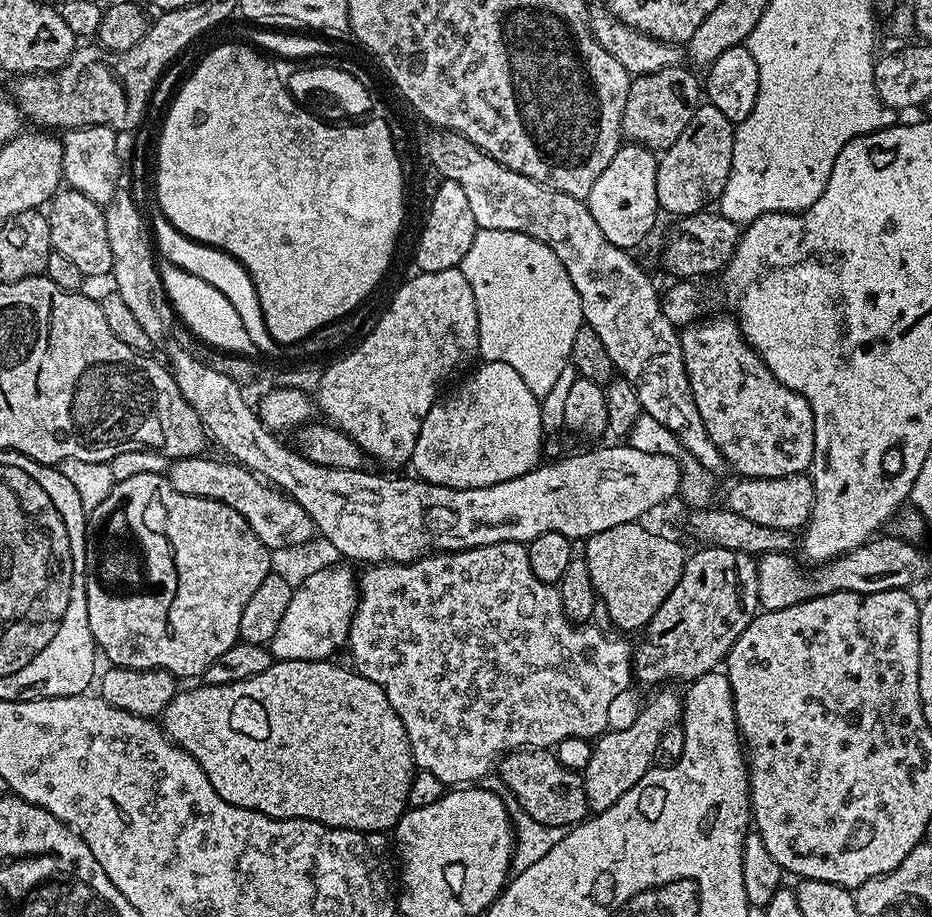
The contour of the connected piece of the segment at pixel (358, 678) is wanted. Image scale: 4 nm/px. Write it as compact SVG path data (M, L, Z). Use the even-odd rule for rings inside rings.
M331 659L327 660L276 660L270 666L270 670L262 670L262 674L251 676L245 680L239 680L233 684L206 684L201 683L200 688L188 688L177 691L176 697L165 706L162 713L162 727L164 735L170 737L182 750L186 750L198 762L198 766L202 766L202 770L206 770L206 778L210 778L210 786L214 786L214 790L218 790L218 794L222 794L222 798L226 798L226 802L230 802L234 806L242 806L246 810L254 810L266 814L270 818L278 818L279 820L313 820L319 824L325 824L331 828L349 828L355 832L383 832L395 829L396 824L403 818L408 808L408 795L410 794L410 782L414 775L414 765L412 762L412 751L410 750L410 742L406 738L406 730L402 726L402 718L398 718L398 714L394 710L394 706L390 706L390 702L386 698L386 694L382 690L382 686L378 686L374 682L370 682L370 678L361 676L359 672L351 667L343 668L340 664L332 664Z

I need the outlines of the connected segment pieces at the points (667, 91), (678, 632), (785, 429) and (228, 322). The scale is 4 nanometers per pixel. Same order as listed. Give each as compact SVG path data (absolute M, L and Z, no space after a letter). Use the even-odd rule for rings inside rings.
M673 66L654 74L635 77L629 83L620 127L620 135L625 141L643 144L657 154L678 142L682 130L686 130L686 122L690 122L693 108L700 107L702 103L701 81L698 76L696 80L695 71L687 70L692 71L684 66Z
M704 546L687 557L682 570L682 578L678 578L678 586L670 590L666 602L658 606L654 618L648 623L644 641L634 648L634 676L637 681L644 684L660 686L671 676L677 676L683 682L697 680L707 672L719 669L727 661L728 651L738 642L742 630L746 630L750 619L750 612L744 609L740 601L740 592L749 598L755 597L758 574L756 573L756 560L750 558L745 552L735 552L729 548L713 548Z
M697 319L680 332L680 346L690 378L690 390L694 394L694 406L698 406L698 414L702 414L702 422L714 446L724 455L725 465L740 472L736 474L741 477L758 480L807 473L814 458L814 414L810 402L806 402L802 394L782 386L782 382L770 374L761 356L740 335L740 326L735 319L704 319Z
M161 259L159 266L164 295L171 311L173 313L176 311L180 315L177 316L179 323L187 325L200 340L206 341L214 348L249 358L257 355L258 351L251 342L249 335L247 335L235 308L219 290L216 290L214 286L210 286L208 282L201 280L201 278L194 276L194 274L174 266L168 260Z

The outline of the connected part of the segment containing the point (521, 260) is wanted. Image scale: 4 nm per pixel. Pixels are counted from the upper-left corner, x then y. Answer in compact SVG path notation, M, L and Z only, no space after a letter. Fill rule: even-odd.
M479 229L470 242L470 250L466 250L466 258L462 258L459 267L466 274L466 282L470 282L470 290L474 290L474 306L478 310L478 342L479 355L485 361L506 362L506 366L514 366L530 386L530 390L538 398L550 394L556 376L556 344L564 344L564 280L570 280L566 274L566 266L542 242L530 238L526 234L518 234L514 230Z

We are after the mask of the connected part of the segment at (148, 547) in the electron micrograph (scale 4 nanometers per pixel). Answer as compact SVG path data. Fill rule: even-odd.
M160 472L134 474L134 478L117 480L110 494L98 506L95 515L124 516L124 524L136 544L144 552L116 552L104 536L88 546L88 572L86 594L88 595L88 617L90 634L96 639L97 649L117 668L161 668L177 678L183 676L203 677L204 671L218 654L226 654L230 646L240 640L238 622L242 622L242 610L250 602L254 590L273 571L273 553L250 530L246 518L238 510L230 510L217 500L198 498L179 493L171 485L167 475ZM148 564L152 568L168 567L172 572L162 582L148 580ZM100 592L156 592L156 596L140 596L140 600L112 600L112 596L100 596Z

